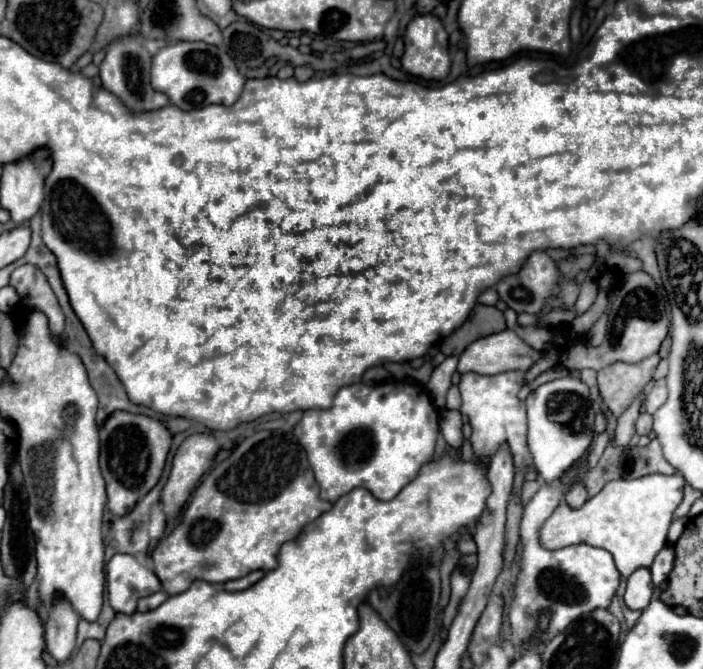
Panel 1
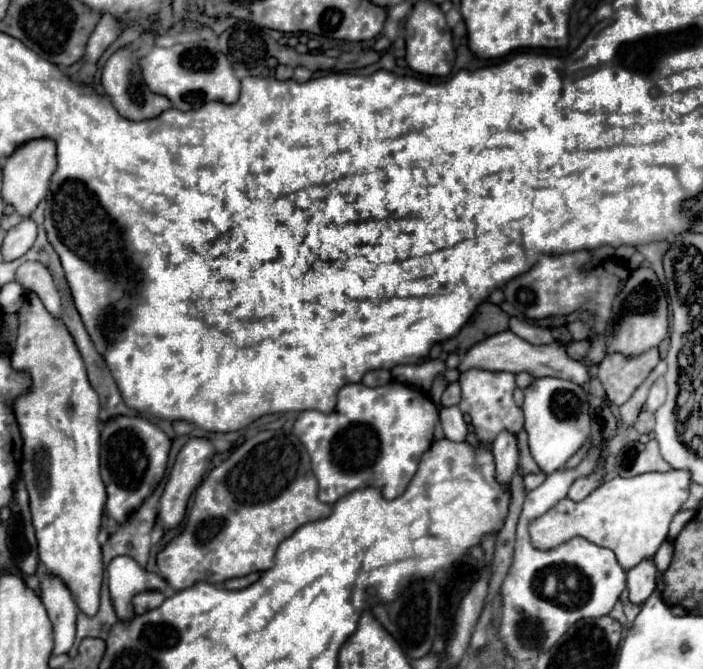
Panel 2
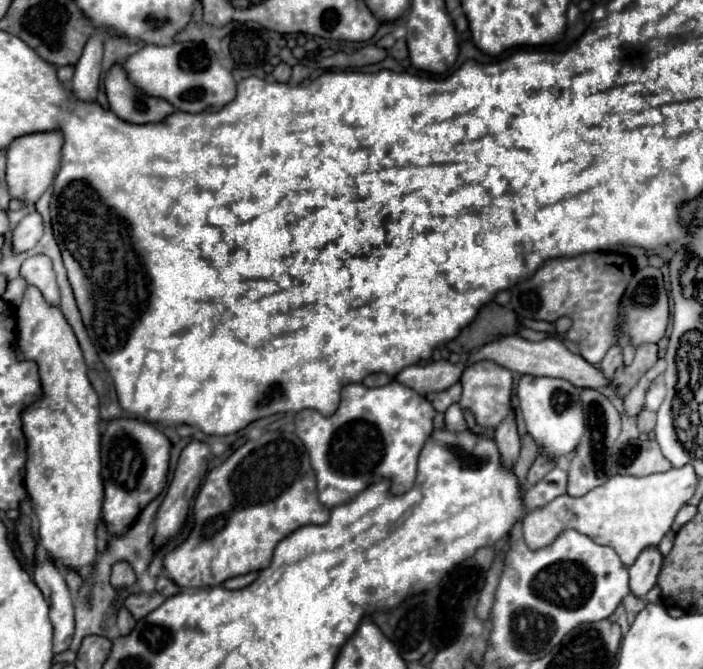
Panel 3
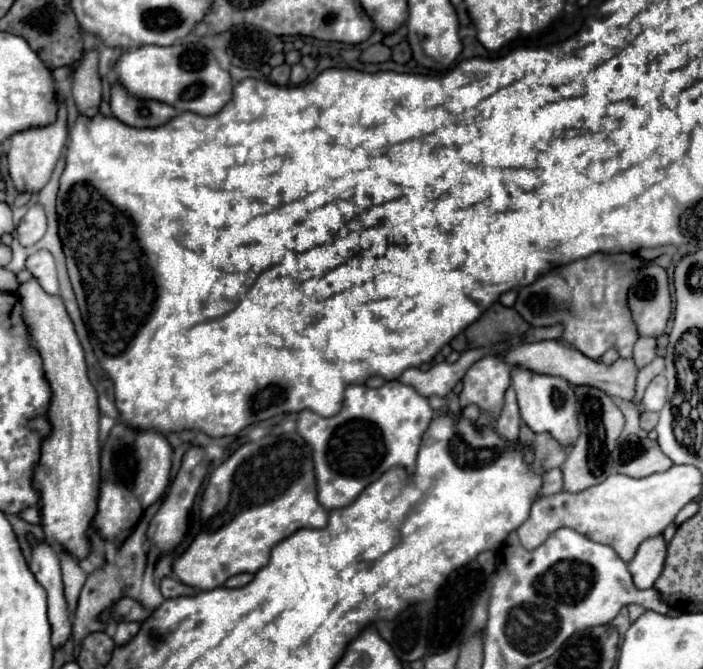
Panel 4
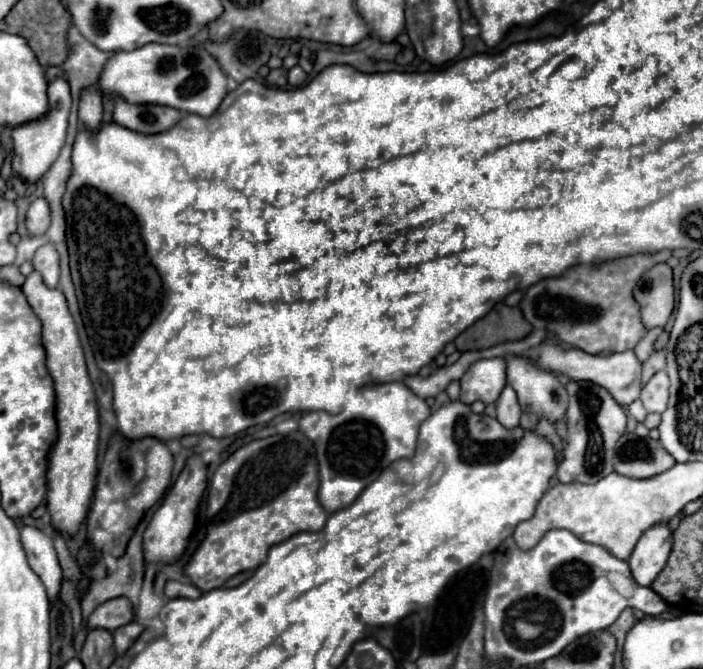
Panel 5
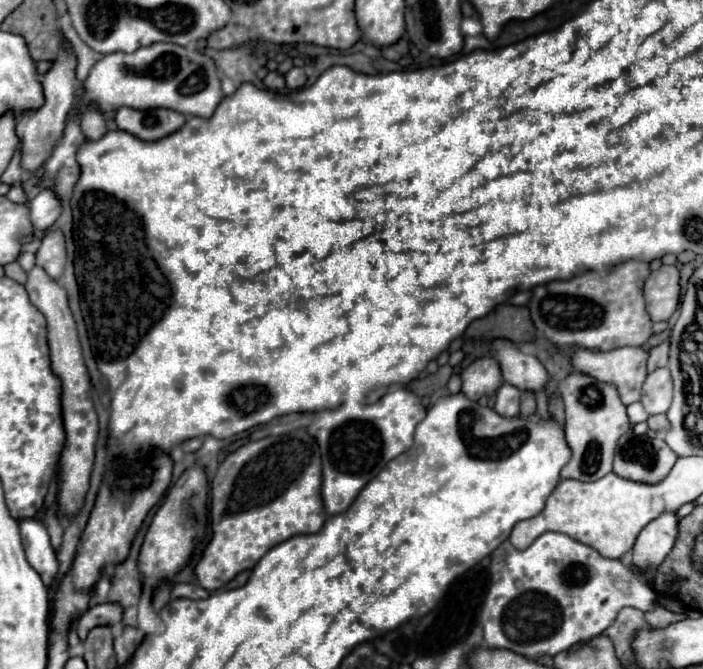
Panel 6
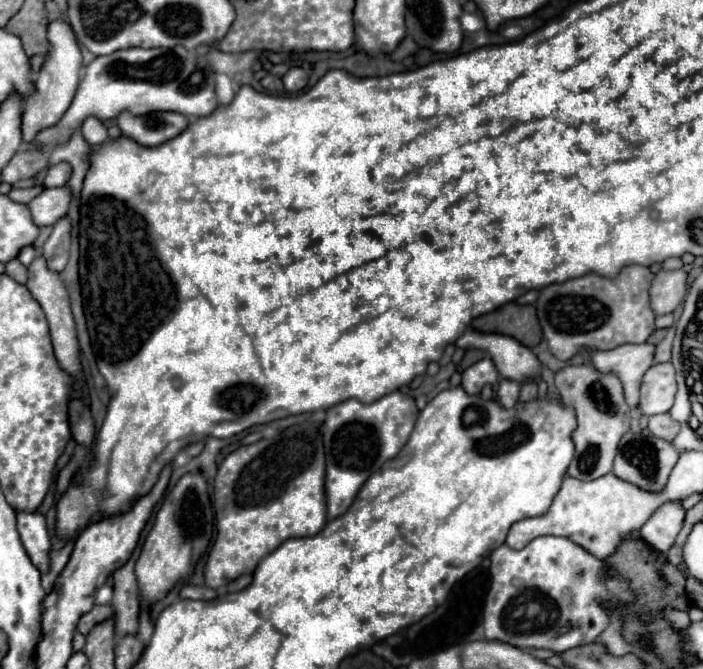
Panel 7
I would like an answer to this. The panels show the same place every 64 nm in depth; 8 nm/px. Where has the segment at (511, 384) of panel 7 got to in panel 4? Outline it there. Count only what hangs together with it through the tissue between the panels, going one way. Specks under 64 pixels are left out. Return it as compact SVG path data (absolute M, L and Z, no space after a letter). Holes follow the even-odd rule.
M508 388L506 396L504 396L502 412L496 420L496 430L506 440L516 442L518 440L518 428L520 428L520 412L518 412L518 404L516 404L516 394L512 388Z

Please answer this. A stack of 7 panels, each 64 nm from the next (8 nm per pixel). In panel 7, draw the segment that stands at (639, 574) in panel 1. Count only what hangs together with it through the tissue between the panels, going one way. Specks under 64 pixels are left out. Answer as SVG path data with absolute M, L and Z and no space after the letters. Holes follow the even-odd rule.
M674 500L674 502L664 502L648 520L646 524L640 528L640 536L644 538L644 542L648 542L654 550L658 552L666 552L684 522L684 508L682 508L682 500Z

